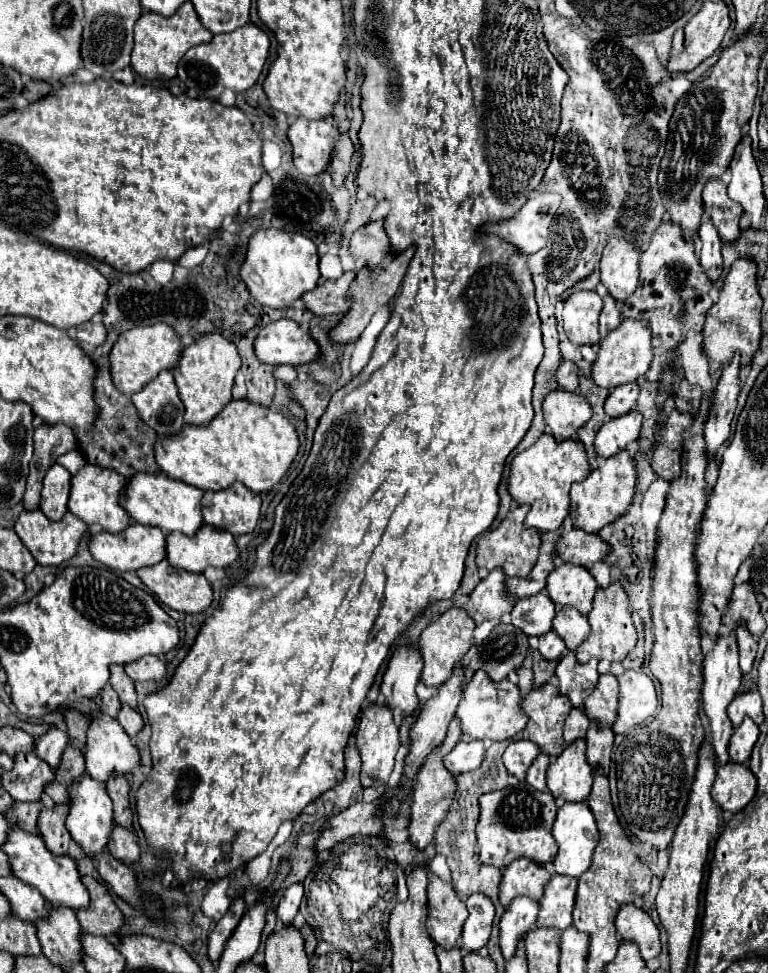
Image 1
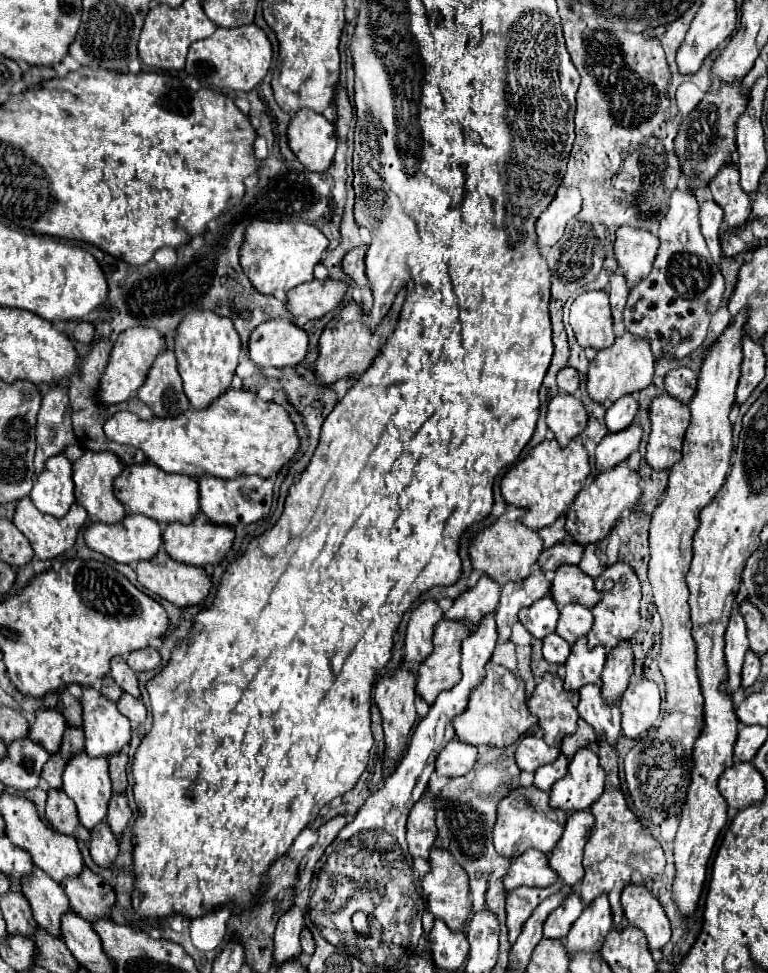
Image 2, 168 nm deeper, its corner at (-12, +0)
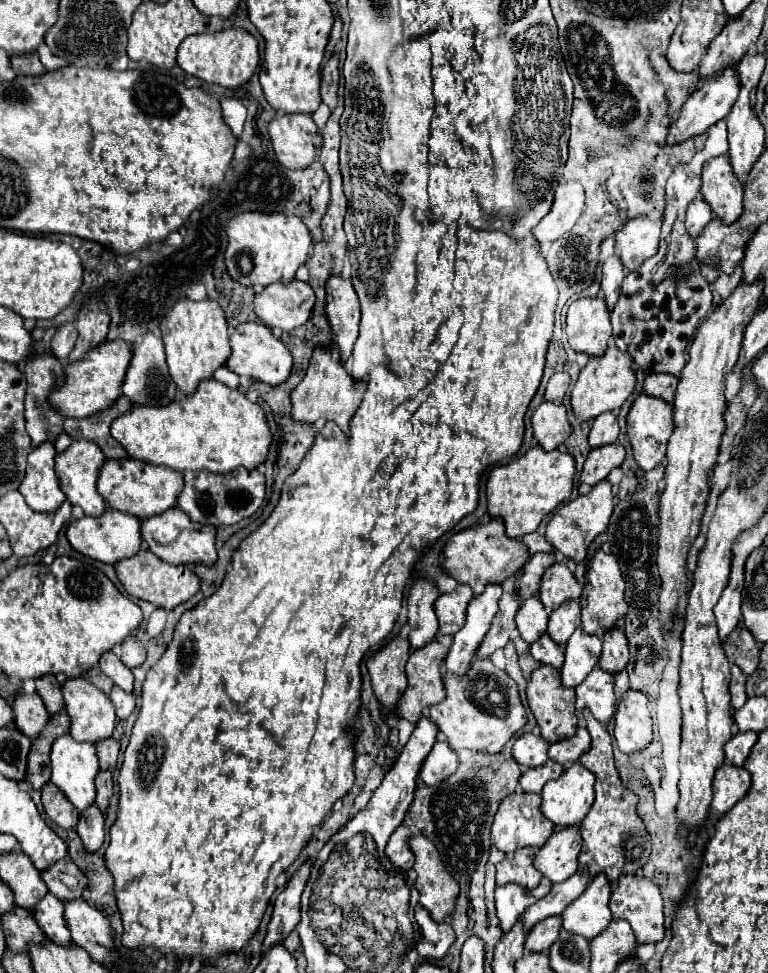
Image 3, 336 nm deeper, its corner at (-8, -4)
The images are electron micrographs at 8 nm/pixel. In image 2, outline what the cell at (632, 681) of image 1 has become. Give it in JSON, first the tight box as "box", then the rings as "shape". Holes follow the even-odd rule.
{"box":[619,679,661,739],"shape":[[[649,679],[629,683],[619,703],[619,709],[621,709],[623,735],[629,739],[643,735],[661,713],[661,695],[657,683]]]}

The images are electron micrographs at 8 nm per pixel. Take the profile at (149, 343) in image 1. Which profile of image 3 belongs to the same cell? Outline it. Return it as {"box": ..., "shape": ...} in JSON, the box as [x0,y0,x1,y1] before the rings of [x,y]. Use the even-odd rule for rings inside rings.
{"box":[49,341,131,419],"shape":[[[103,341],[101,345],[89,349],[79,361],[63,365],[65,381],[59,389],[53,389],[53,395],[49,395],[49,405],[53,405],[55,411],[61,411],[61,415],[75,419],[93,415],[113,405],[115,399],[121,395],[121,383],[129,367],[129,361],[131,347],[127,347],[125,341]]]}

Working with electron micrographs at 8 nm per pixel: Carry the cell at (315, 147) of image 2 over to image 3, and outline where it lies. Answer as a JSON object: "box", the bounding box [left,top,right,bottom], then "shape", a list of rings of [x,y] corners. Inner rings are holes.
{"box":[269,115,317,169],"shape":[[[277,115],[269,123],[269,137],[277,161],[287,169],[305,169],[313,163],[313,135],[317,125],[311,115]]]}

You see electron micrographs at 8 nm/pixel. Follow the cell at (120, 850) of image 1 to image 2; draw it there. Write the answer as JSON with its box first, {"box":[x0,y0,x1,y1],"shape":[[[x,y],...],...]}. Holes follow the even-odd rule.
{"box":[107,793,131,837],"shape":[[[113,793],[111,803],[109,803],[109,815],[107,815],[107,823],[109,823],[111,831],[113,831],[117,837],[121,837],[123,831],[127,829],[127,825],[129,825],[129,819],[131,819],[131,809],[129,809],[129,805],[127,805],[125,795]]]}

